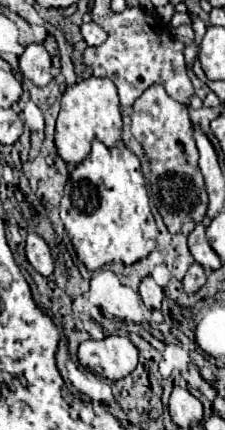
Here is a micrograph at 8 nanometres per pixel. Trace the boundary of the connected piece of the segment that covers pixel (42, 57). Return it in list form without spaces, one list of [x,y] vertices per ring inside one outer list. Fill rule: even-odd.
[[[30,44],[24,48],[18,64],[20,72],[30,78],[36,86],[46,86],[52,80],[52,60],[42,44]]]

